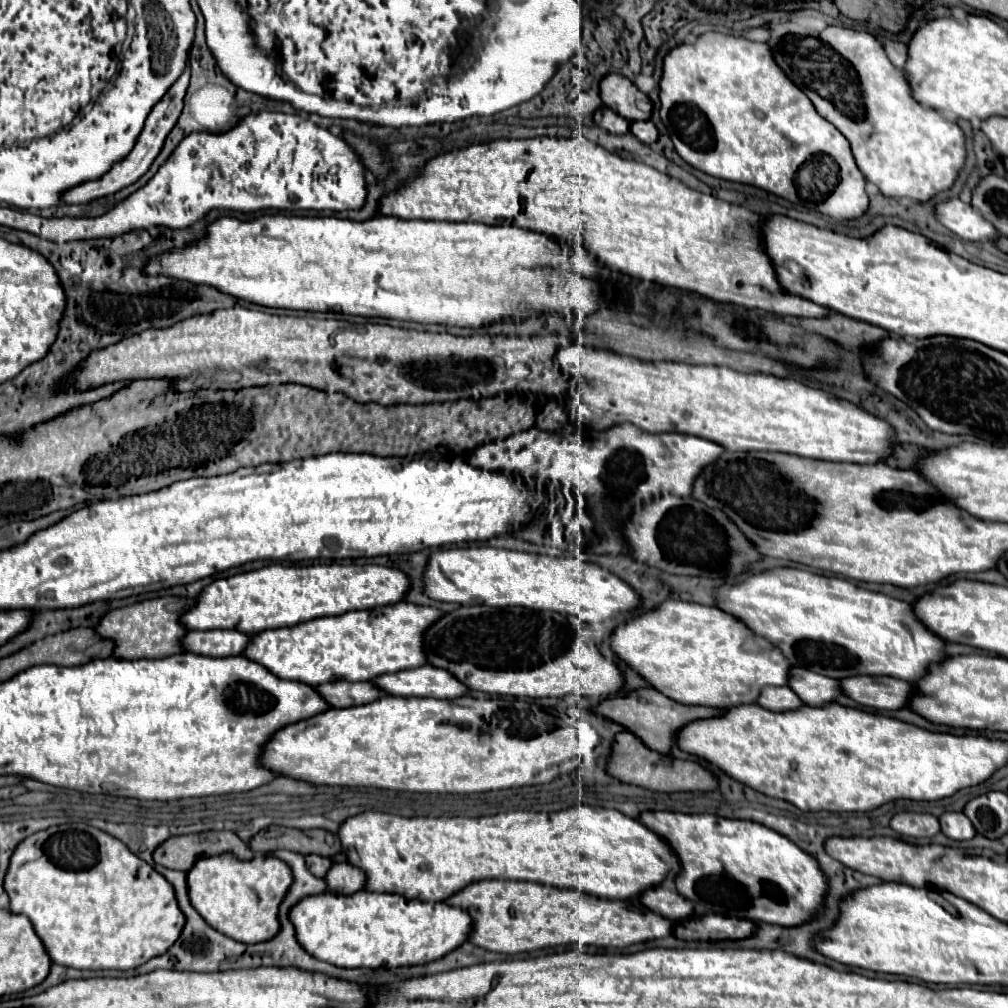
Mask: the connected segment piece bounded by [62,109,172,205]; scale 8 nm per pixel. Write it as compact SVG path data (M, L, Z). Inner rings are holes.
M152 109L150 117L146 119L146 125L144 125L142 133L138 135L138 141L136 141L134 149L130 151L130 155L126 155L122 161L118 161L118 165L110 167L110 171L108 171L106 175L102 175L100 179L86 181L86 183L82 183L82 185L78 185L78 187L74 187L74 189L68 189L68 191L64 193L64 197L62 197L62 203L68 203L68 205L88 203L88 201L92 201L92 199L112 195L112 193L128 187L130 183L134 183L136 179L140 179L140 177L148 171L148 167L152 165L152 161L154 161L156 155L160 153L160 149L162 149L162 145L164 145L164 139L166 139L166 135L168 135L170 131L172 131L172 129L154 129L154 109Z

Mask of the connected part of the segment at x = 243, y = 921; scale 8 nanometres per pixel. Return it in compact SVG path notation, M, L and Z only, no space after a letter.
M232 853L202 857L188 873L194 909L198 909L210 927L242 943L270 941L280 931L278 909L292 883L292 869L284 861L264 855L250 861L240 861Z

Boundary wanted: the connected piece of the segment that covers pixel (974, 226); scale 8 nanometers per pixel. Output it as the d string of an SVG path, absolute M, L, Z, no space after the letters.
M950 199L946 203L940 203L936 209L938 221L948 227L952 233L956 233L964 241L992 241L1000 237L994 225L986 221L974 207L962 203L960 199Z

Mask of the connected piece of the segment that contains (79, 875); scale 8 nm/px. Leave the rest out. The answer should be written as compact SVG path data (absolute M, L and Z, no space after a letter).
M86 823L58 825L58 827L50 827L50 829L44 829L44 831L38 831L30 837L26 837L26 841L22 841L22 845L18 845L18 849L14 851L14 857L10 859L10 869L8 869L6 879L4 879L4 889L10 895L10 911L30 917L38 937L42 939L48 955L52 957L52 961L66 965L66 967L74 967L74 969L120 969L120 971L128 971L128 969L140 967L146 961L150 961L152 957L166 953L174 945L174 941L180 937L180 931L186 925L186 917L178 907L174 887L166 881L166 877L160 875L156 869L152 869L146 861L136 857L122 841L118 841L116 837L112 837L100 829L86 825Z

